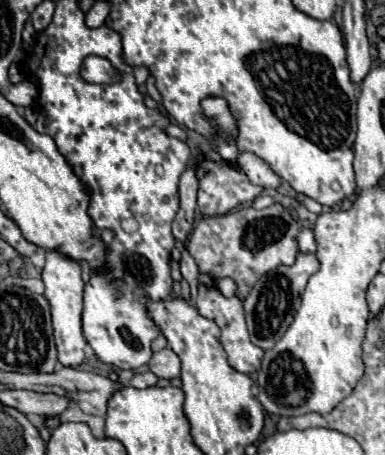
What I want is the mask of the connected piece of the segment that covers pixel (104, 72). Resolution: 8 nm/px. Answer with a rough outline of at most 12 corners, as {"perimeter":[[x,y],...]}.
{"perimeter":[[102,57],[82,63],[82,79],[108,83],[110,63]]}

